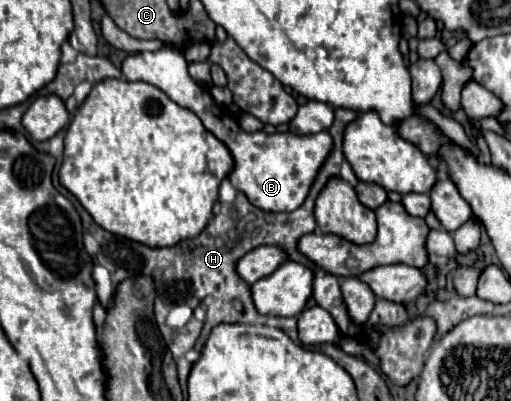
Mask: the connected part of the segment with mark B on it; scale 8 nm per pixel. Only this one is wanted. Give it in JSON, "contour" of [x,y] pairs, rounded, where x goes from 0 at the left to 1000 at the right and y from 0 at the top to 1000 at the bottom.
{"contour":[[[321,115],[305,130],[274,130],[250,140],[239,160],[239,180],[250,190],[250,200],[278,200],[309,214],[348,264],[376,274],[395,299],[395,309],[450,374],[458,394],[458,419],[446,434],[450,459],[477,479],[489,509],[497,509],[509,524],[571,529],[575,519],[587,519],[630,409],[646,389],[646,369],[654,369],[654,349],[642,329],[622,329],[607,339],[587,339],[575,329],[517,334],[513,324],[493,334],[477,329],[446,284],[446,274],[431,269],[411,239],[411,229],[376,200],[360,135],[352,125],[341,125],[337,115]]]}

